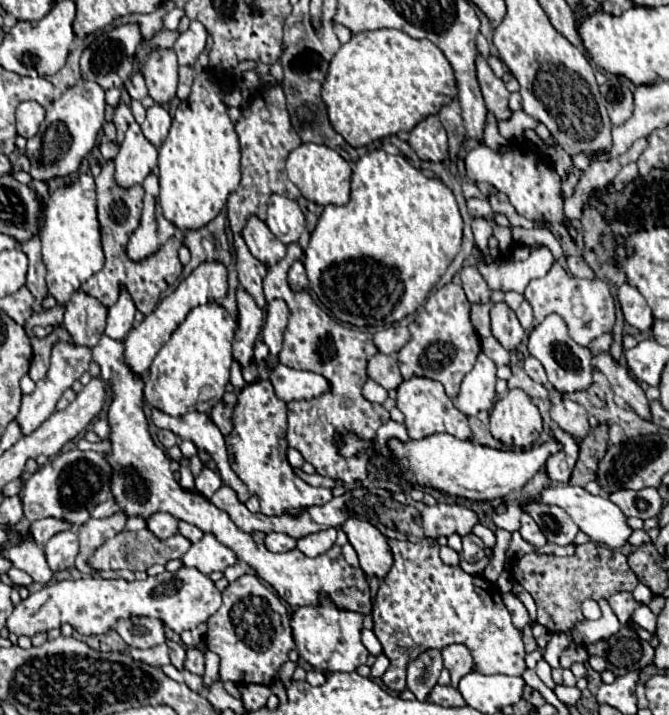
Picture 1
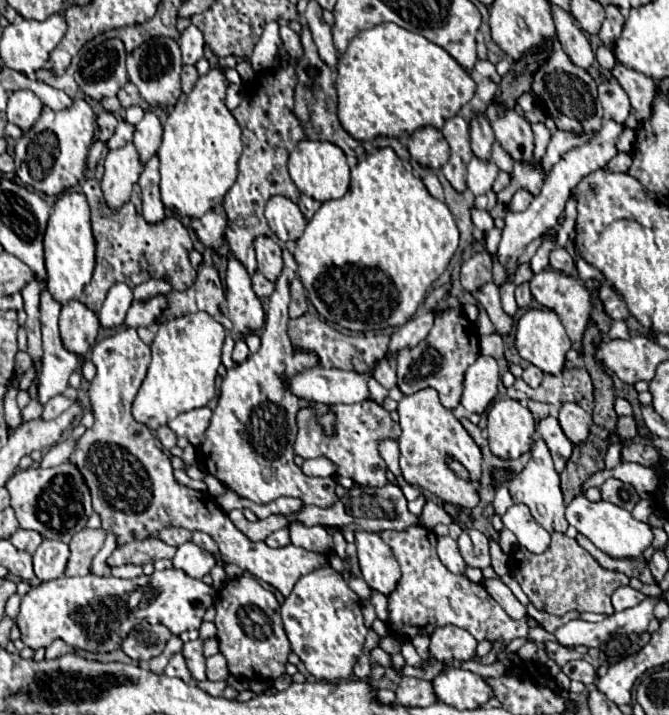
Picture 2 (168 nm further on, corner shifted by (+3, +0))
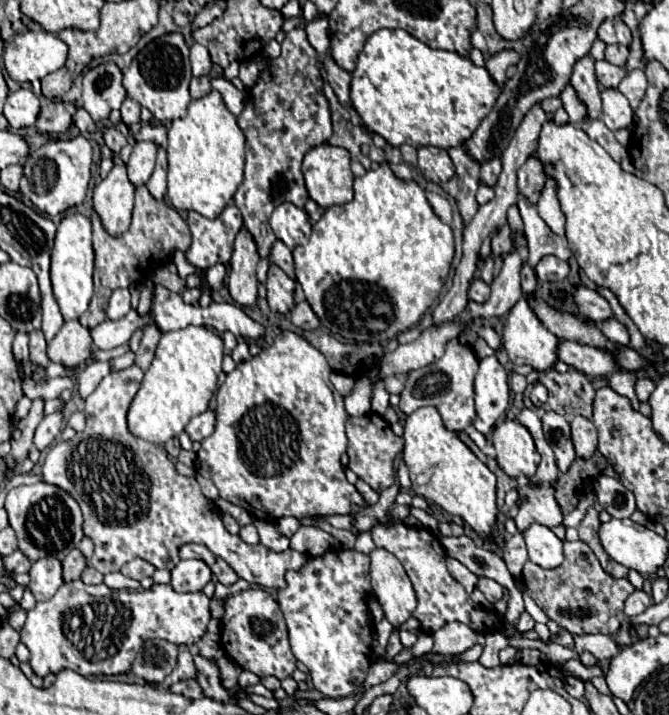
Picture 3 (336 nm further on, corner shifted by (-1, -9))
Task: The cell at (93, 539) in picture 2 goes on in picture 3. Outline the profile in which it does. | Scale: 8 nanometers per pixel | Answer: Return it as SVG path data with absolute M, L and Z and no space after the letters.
M75 549L75 551L71 551L63 561L63 579L69 583L69 581L75 581L75 579L79 579L81 577L81 573L83 573L83 569L87 567L87 563L85 563L85 557L81 555L81 551L79 549Z

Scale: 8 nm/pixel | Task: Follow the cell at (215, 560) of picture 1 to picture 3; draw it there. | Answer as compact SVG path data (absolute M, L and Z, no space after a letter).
M181 559L171 569L171 587L179 593L201 591L211 581L211 569L201 559Z

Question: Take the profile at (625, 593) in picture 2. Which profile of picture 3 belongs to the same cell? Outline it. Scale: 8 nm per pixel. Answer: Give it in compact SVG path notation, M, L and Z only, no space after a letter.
M635 591L627 601L625 601L625 615L641 615L647 607L651 605L651 597L645 591Z

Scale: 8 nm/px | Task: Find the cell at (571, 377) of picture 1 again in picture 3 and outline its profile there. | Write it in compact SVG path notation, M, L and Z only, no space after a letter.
M519 299L515 307L507 313L507 319L503 323L501 343L509 355L509 361L513 365L531 365L535 371L545 371L557 363L557 343L559 339L543 327L543 323L537 319L533 309L525 299Z

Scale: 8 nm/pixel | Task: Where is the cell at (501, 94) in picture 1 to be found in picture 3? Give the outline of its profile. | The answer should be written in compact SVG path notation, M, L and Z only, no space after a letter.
M529 157L527 163L519 169L519 191L533 207L539 201L543 185L545 185L545 175L539 159Z

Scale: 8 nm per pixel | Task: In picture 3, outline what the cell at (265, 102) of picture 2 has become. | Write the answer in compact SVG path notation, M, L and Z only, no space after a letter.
M295 27L293 31L289 31L285 35L285 39L281 41L281 55L277 59L267 61L257 83L249 91L249 101L245 103L243 113L237 117L237 123L243 129L247 143L245 143L245 179L239 185L233 199L243 215L243 225L253 233L253 237L257 241L259 255L269 257L269 249L277 239L269 225L269 217L271 217L275 205L281 205L283 201L291 201L297 207L303 207L307 203L309 193L307 193L303 171L301 171L303 157L311 147L327 143L333 133L329 103L323 95L323 79L321 79L321 71L319 71L317 51L309 45L307 33L303 27Z

